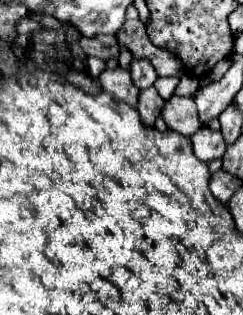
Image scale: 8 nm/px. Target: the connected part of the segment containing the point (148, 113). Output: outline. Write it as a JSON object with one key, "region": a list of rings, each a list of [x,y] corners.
{"region":[[[150,87],[150,89],[144,89],[142,93],[140,93],[140,97],[138,97],[138,113],[140,113],[140,119],[142,119],[142,123],[146,125],[146,127],[154,127],[154,121],[156,121],[156,117],[160,115],[160,109],[162,109],[162,105],[164,105],[164,99],[158,95],[158,91],[154,89],[154,87]]]}

